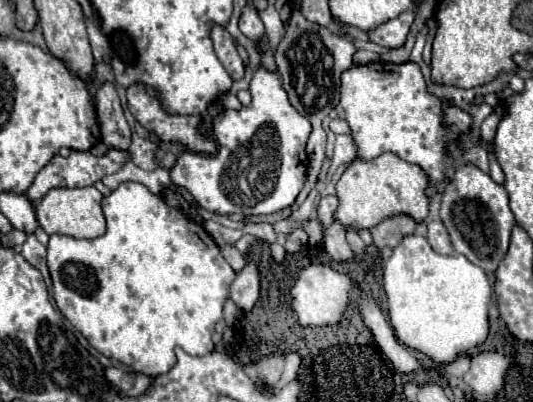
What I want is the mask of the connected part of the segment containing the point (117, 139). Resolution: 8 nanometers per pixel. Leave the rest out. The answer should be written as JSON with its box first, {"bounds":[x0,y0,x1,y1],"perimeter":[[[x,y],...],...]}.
{"bounds":[95,83,131,151],"perimeter":[[[111,83],[99,85],[95,91],[95,111],[101,129],[101,141],[119,151],[131,149],[131,129],[125,121],[119,95]]]}

